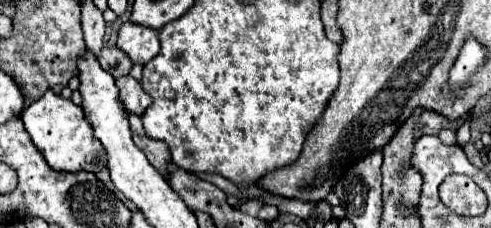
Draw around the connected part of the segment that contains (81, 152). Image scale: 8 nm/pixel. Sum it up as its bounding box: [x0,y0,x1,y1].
[22,93,106,173]

